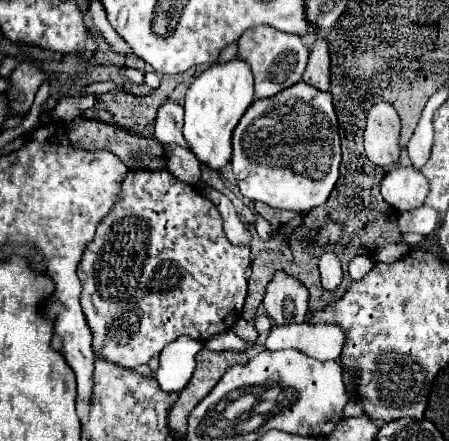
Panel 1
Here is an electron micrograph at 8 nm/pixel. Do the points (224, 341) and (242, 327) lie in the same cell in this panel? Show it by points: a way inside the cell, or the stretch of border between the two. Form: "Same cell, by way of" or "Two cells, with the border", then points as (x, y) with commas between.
Two cells, with the border (232, 329), (232, 332), (234, 332), (234, 334), (236, 334), (238, 338), (241, 338), (246, 342), (254, 344)

